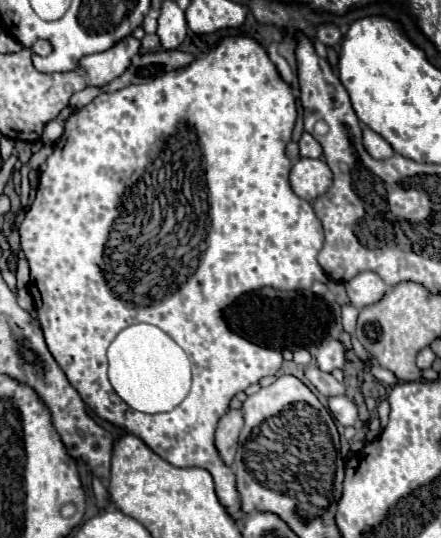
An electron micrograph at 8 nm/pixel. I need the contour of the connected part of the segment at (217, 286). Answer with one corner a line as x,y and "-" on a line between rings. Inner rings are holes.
227,37
213,51
209,51
203,59
199,57
183,69
175,69
159,79
153,79
151,83
129,85
115,93
101,93
89,105
85,105
83,109
77,109
65,123
65,133
61,137
61,149
53,149
53,155
49,155
47,161
39,167
37,197
19,227
21,249
31,269
29,291
35,299
37,317
41,321
49,351
53,353
55,361
67,375
69,383
77,389
77,393
83,397
87,407
91,407
101,419
127,429
127,433
135,433
161,459
169,461
175,467
207,469
213,475
215,491
217,491
221,505
227,509
229,517
235,521
241,521
245,513
239,507
239,493
235,491
235,471
229,465
225,465
223,459
219,459
219,451
215,447
217,421
229,409
229,403
235,393
245,391
253,383
259,383
261,377
275,375
283,363
283,357
275,349
257,347
251,341
243,339
241,335
233,333
231,327
227,327
223,309
227,309
243,293
255,291
261,287
275,287
275,289
289,291
289,289
309,289
315,281
321,281
321,283
329,281
317,263
317,253
323,247
321,221
317,219
313,207
305,199
297,197
289,185
291,161
285,155
285,147
291,141
295,119
297,119
297,107
295,107
295,97
291,95
291,87
285,83
285,79
281,79
281,75
277,73
277,67
267,57
267,51
249,37
-
131,323
155,323
157,327
163,327
163,331
167,331
167,335
171,335
175,343
179,343
179,347
183,347
183,351
187,351
187,357
191,359
191,365
193,365
191,391
173,411
155,413
155,415
135,411
127,407
127,403
123,403
119,395
115,395
115,389
111,387
107,379
107,359
105,359
107,347
111,339
115,339
115,335
119,335
119,331
123,331
123,327
129,327

